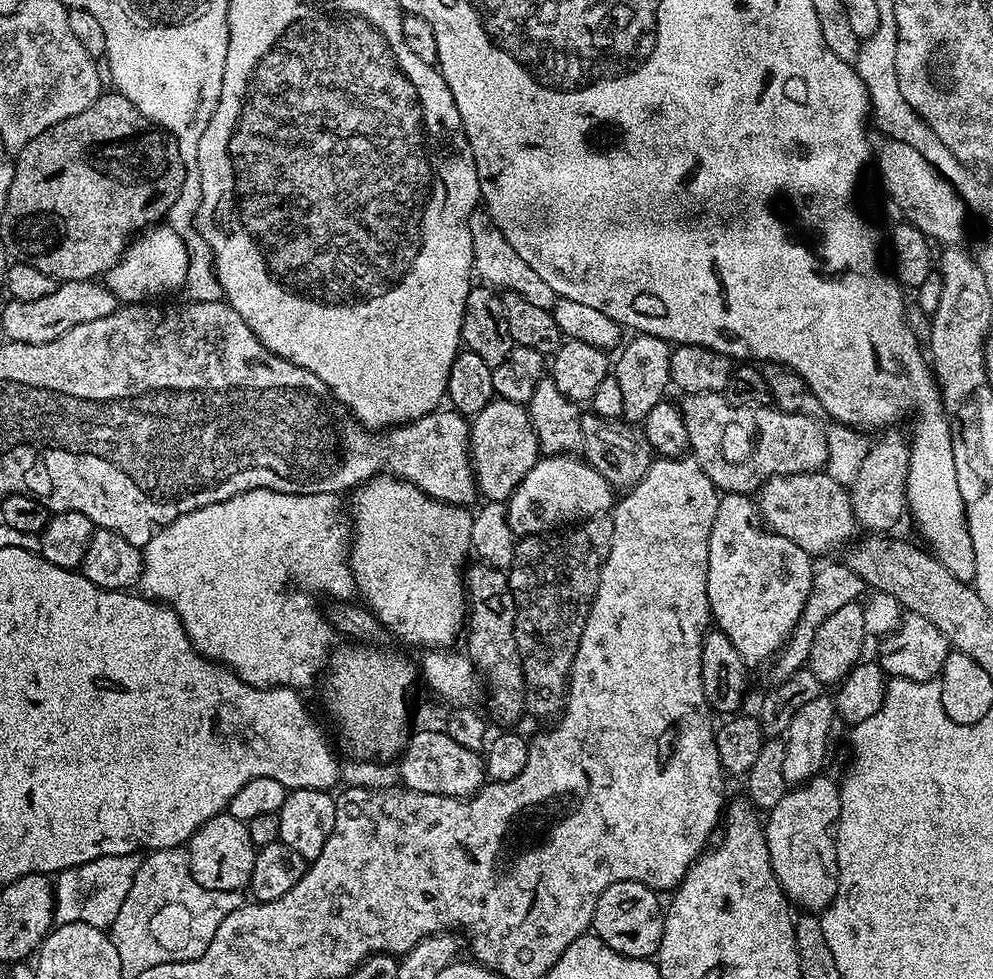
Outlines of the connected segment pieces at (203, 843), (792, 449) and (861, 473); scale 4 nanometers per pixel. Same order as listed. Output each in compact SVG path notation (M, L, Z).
M227 811L219 812L214 818L202 822L202 826L188 839L186 845L188 865L198 886L206 886L206 890L222 890L223 892L239 892L247 889L250 874L254 872L256 850L254 842L250 842L250 830L247 823L228 815Z
M719 392L706 394L687 393L679 401L682 418L686 424L686 438L692 459L706 470L706 478L721 493L743 492L752 494L759 490L771 476L789 476L799 472L814 472L823 469L824 457L828 454L829 437L824 436L820 424L811 415L801 411L783 413L773 406L747 408L734 406Z
M888 430L883 433L884 436L881 438L880 441L873 443L871 447L868 449L868 453L866 454L866 458L862 458L862 466L858 466L858 474L854 477L854 482L850 486L850 495L852 497L852 510L854 512L854 518L856 519L857 525L861 529L865 528L865 533L868 534L888 534L891 533L893 530L892 527L895 526L896 523L899 522L900 519L905 519L906 516L906 501L904 499L904 487L908 485L908 449L910 447L909 441L907 439L904 440L902 437L899 436L898 433L896 433L896 430Z

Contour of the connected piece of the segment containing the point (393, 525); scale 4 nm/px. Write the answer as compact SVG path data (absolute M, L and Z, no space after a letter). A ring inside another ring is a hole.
M391 474L366 481L351 493L350 499L354 535L350 540L347 567L352 568L352 580L365 600L363 603L393 637L396 635L408 644L421 644L424 650L451 649L451 644L459 636L461 639L466 628L466 580L462 569L469 563L472 552L472 512L458 504L432 500L416 484L397 480Z

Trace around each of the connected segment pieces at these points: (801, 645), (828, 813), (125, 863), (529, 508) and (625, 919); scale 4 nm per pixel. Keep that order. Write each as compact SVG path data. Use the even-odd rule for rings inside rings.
M836 560L836 562L830 562L822 567L819 565L813 571L810 594L807 595L806 604L803 607L802 614L799 615L798 622L795 624L790 638L768 666L770 668L766 678L770 682L769 685L781 684L786 678L790 678L790 675L796 673L798 669L805 667L809 658L811 643L814 642L814 634L817 632L818 626L830 614L834 614L839 607L853 604L858 599L861 599L863 597L862 592L864 591L865 593L865 590L864 580L841 561Z
M827 774L812 777L785 792L763 825L770 862L784 895L797 909L820 914L838 890L836 822L840 818L840 784Z
M136 854L107 856L59 873L54 880L55 923L86 922L95 928L111 929L118 910L122 910L122 902L126 902L126 894L130 894L130 886L134 886L134 874L138 874L140 862L141 857Z
M575 455L544 456L537 460L530 474L522 478L506 503L508 525L517 538L543 536L546 532L575 526L591 516L607 513L614 504L614 489L608 485L606 478L602 478L602 474L598 474L598 470Z
M614 882L614 886L602 890L594 906L591 931L618 954L639 960L655 957L664 933L664 912L656 896L659 895L642 882Z

